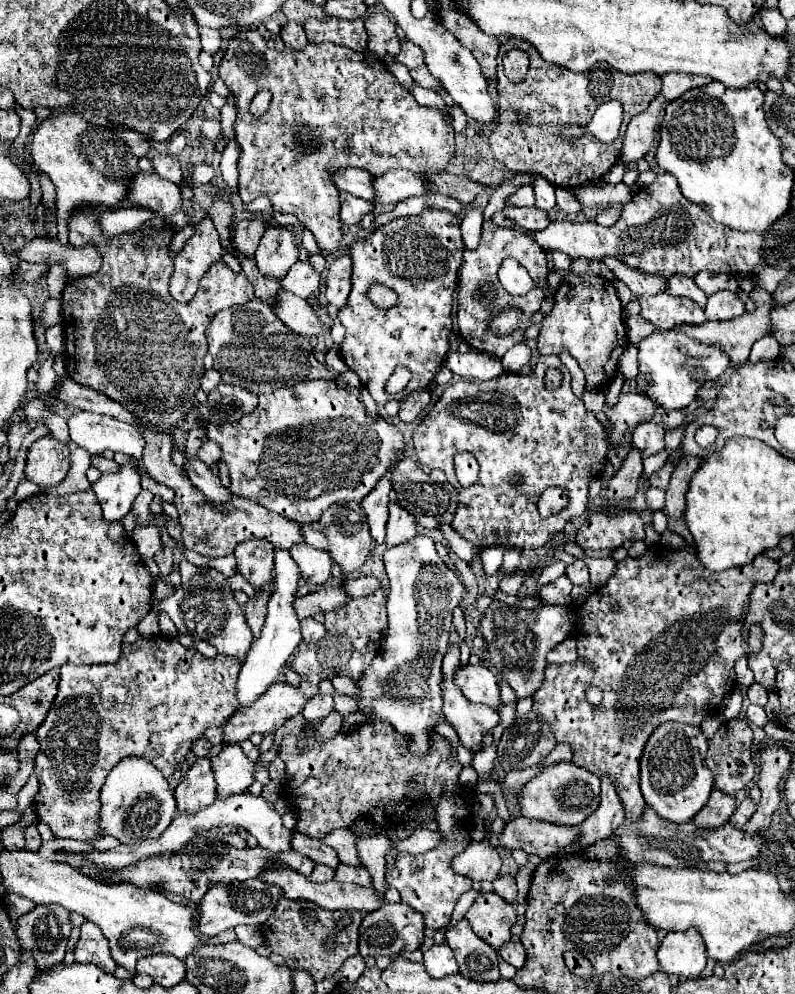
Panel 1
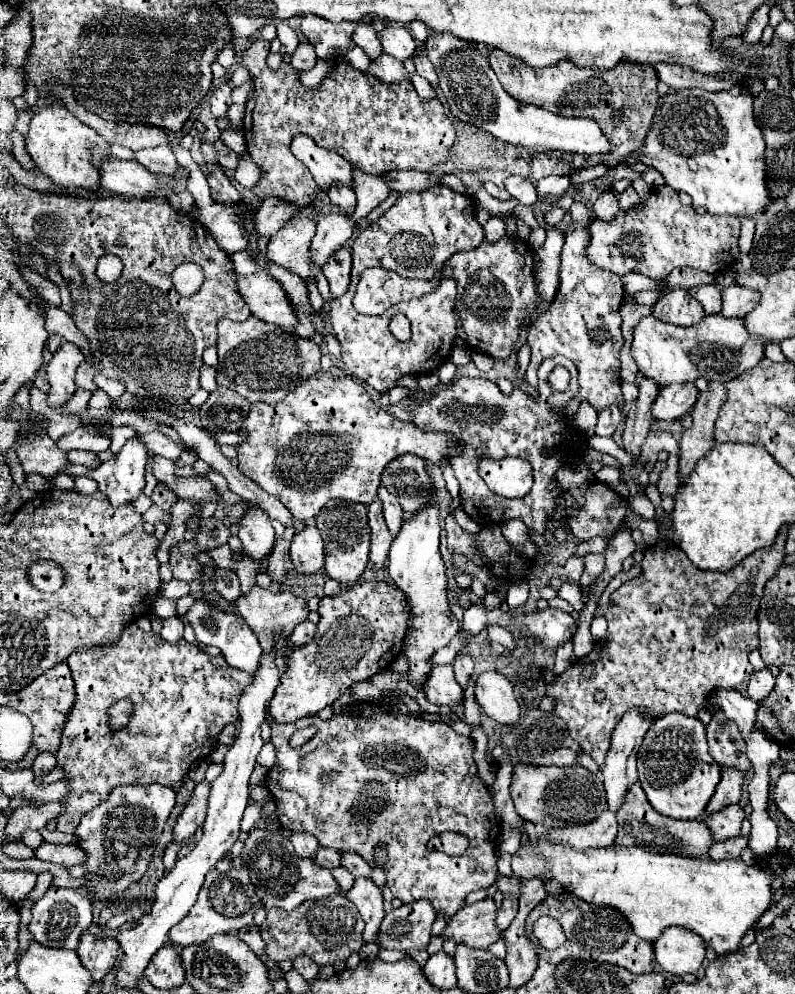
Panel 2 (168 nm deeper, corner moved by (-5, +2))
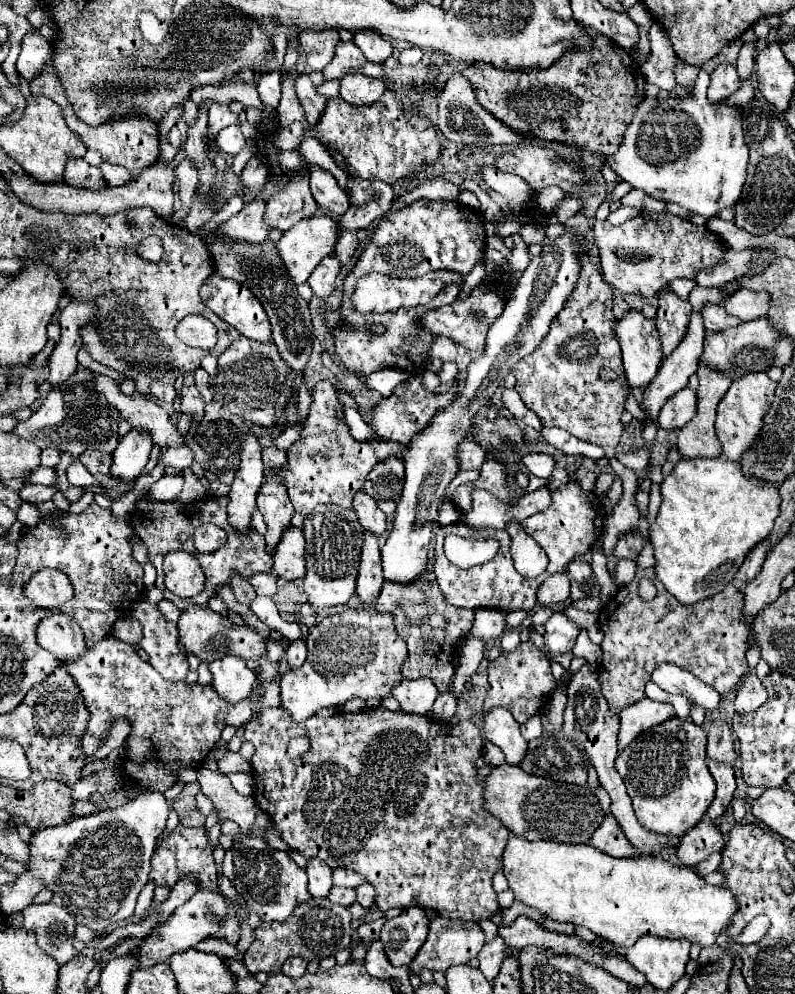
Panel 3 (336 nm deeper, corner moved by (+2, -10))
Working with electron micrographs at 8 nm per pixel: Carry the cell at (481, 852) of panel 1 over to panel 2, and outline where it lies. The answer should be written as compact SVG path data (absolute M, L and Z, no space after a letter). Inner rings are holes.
M497 875L495 887L497 887L497 889L501 889L503 893L515 893L515 895L519 895L519 879L517 879L517 877Z

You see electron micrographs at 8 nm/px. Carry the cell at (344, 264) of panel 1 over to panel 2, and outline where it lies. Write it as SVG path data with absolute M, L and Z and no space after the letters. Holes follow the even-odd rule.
M343 247L337 253L331 255L331 259L325 263L323 275L329 279L329 287L333 297L345 295L349 281L351 281L351 253Z

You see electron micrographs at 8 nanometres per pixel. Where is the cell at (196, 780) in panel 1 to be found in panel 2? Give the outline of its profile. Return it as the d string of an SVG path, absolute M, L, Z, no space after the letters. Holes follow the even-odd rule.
M201 781L195 785L195 791L191 795L191 799L187 801L185 809L181 811L177 825L173 829L175 841L183 841L187 837L191 837L201 823L205 821L205 807L207 807L207 797L209 797L209 783Z

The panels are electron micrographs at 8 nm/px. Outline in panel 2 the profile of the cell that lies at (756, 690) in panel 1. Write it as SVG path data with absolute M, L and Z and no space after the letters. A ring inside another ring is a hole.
M765 667L763 671L755 671L755 673L751 675L751 679L747 681L747 695L749 695L753 701L761 703L761 701L765 699L765 695L769 695L769 693L773 691L773 687L775 687L775 677L773 677L771 671Z

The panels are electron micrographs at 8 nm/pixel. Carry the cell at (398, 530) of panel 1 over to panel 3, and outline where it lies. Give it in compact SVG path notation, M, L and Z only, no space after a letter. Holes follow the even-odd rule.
M362 489L354 495L354 511L358 515L358 523L374 533L374 535L384 535L386 531L386 515L378 509L376 501L372 497L368 497Z

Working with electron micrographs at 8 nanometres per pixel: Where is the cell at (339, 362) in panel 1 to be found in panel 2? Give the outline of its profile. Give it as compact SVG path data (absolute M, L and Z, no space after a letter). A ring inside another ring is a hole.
M295 217L277 235L269 239L267 259L275 265L293 271L299 277L313 275L318 282L318 290L324 300L330 296L328 281L321 271L309 265L309 245L313 239L315 221L309 217Z

